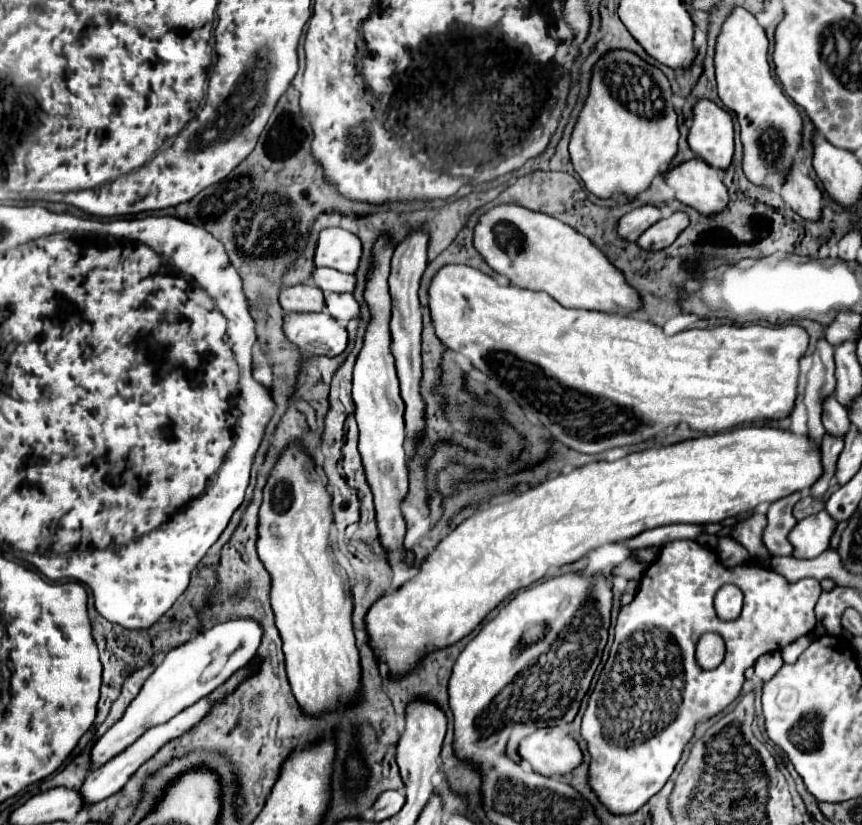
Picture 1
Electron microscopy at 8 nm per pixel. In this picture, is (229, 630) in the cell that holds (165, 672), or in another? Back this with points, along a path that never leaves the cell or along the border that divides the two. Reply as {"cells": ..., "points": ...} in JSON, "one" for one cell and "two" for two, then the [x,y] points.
{"cells":"one","points":[[197,654]]}

